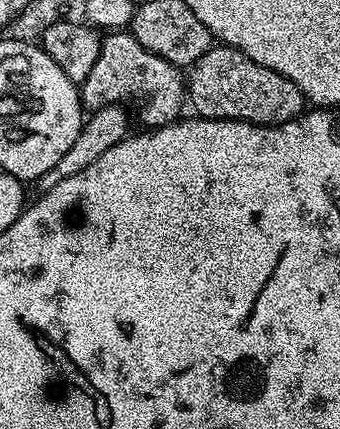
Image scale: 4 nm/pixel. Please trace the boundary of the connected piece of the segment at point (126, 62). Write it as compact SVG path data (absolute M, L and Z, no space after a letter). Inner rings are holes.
M107 32L102 35L102 40L97 61L81 84L84 107L94 112L103 106L123 104L126 98L144 94L147 99L139 110L144 127L168 126L176 121L181 114L179 109L185 106L184 71L169 60L161 60L161 56L141 48L141 44L137 44L137 40L129 32Z

